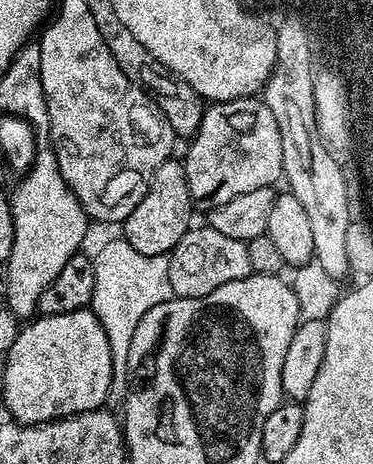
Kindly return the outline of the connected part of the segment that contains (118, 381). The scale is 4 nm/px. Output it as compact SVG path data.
M124 238L107 242L93 257L95 291L91 310L99 317L111 348L112 379L106 402L113 407L122 406L128 398L131 382L131 340L144 313L155 305L165 303L174 296L170 283L170 263L166 255L139 253Z

